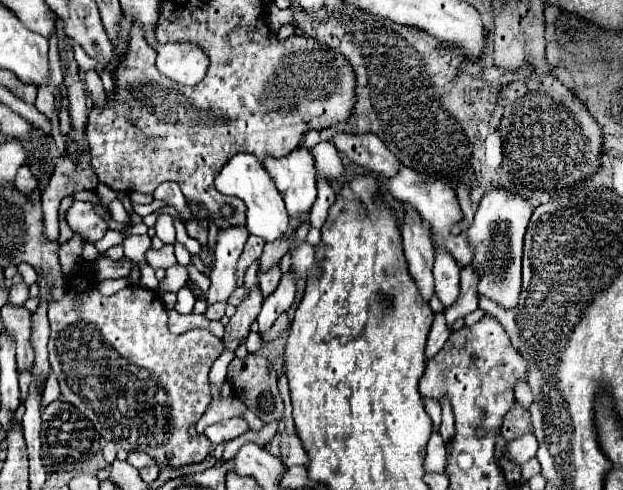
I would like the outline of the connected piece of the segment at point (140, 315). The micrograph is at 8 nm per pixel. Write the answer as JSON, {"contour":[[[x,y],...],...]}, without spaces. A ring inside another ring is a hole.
{"contour":[[[76,268],[66,282],[68,296],[48,306],[48,352],[62,398],[84,412],[104,440],[122,446],[126,452],[146,452],[156,458],[160,466],[202,462],[210,454],[212,442],[204,434],[190,436],[188,424],[198,422],[212,400],[208,370],[224,350],[222,340],[204,328],[194,328],[180,336],[172,334],[168,330],[168,310],[162,298],[144,286],[128,286],[106,298],[92,288],[90,280],[84,280],[84,268]],[[72,296],[80,296],[82,304],[74,306]]]}

